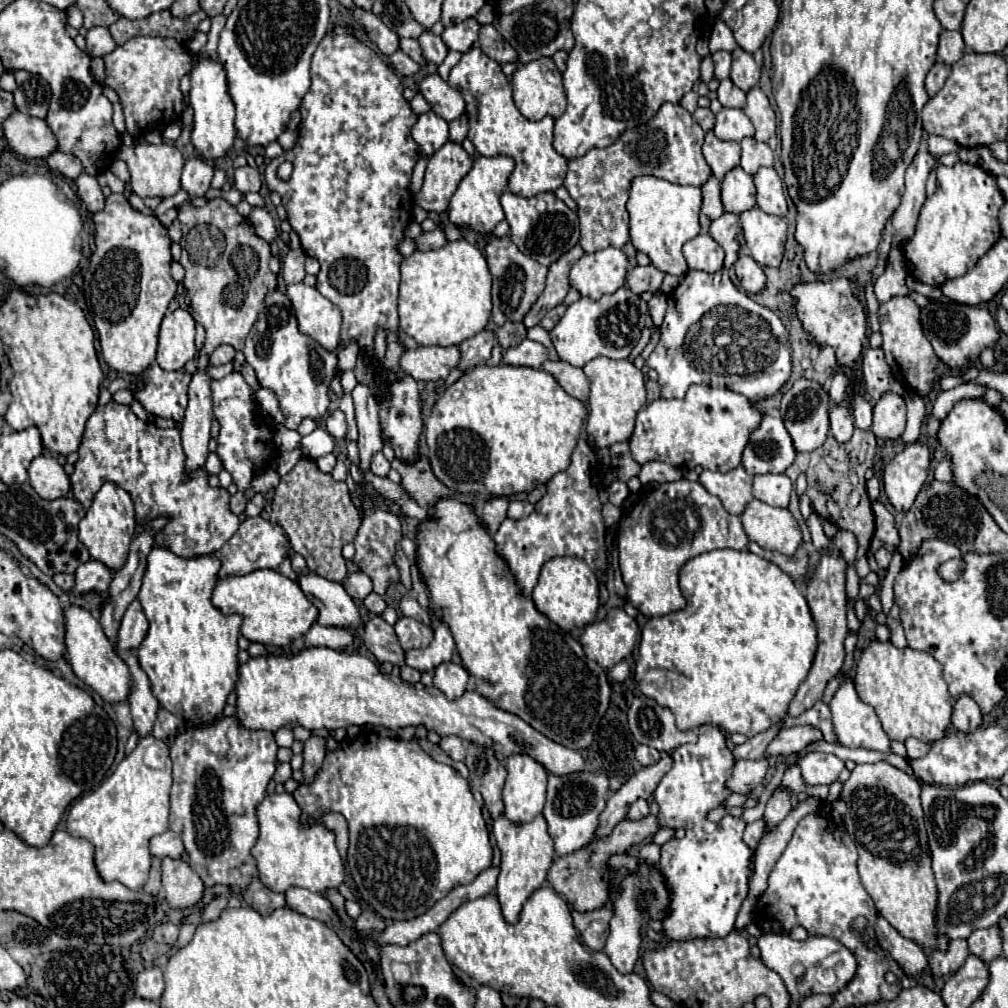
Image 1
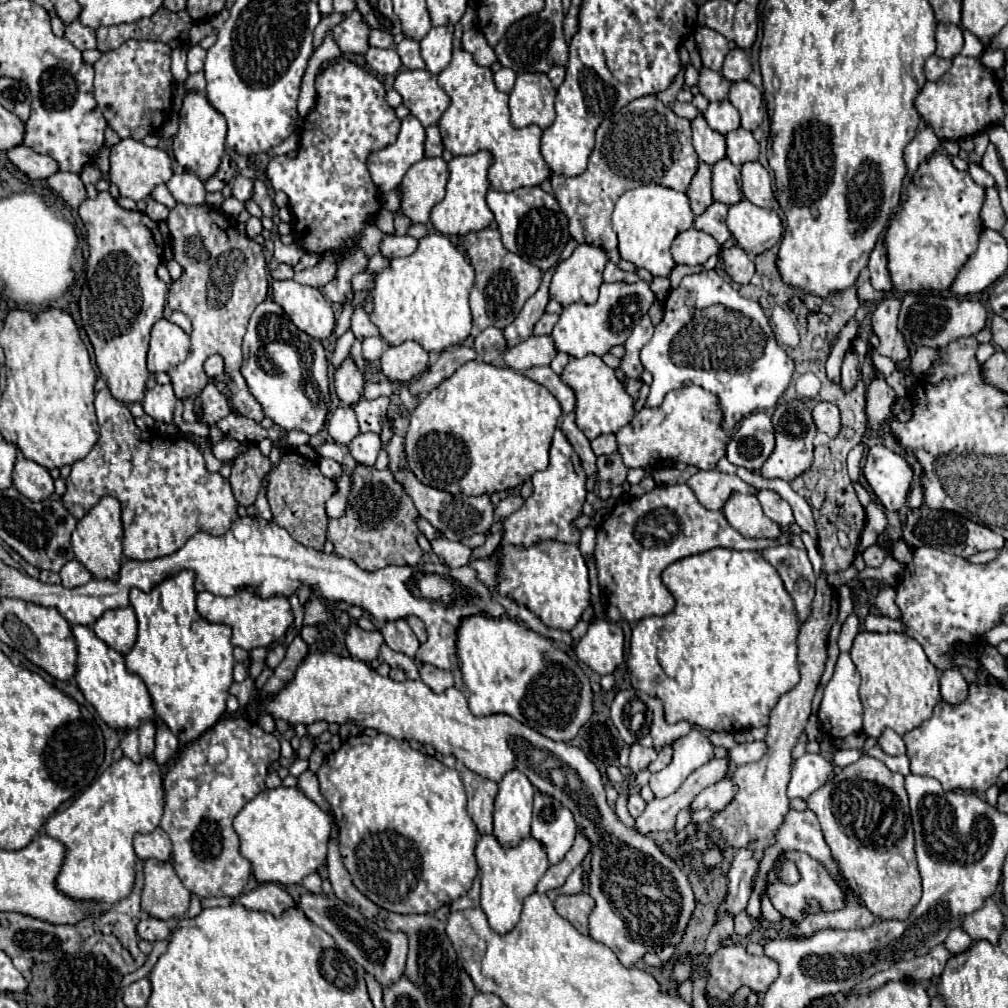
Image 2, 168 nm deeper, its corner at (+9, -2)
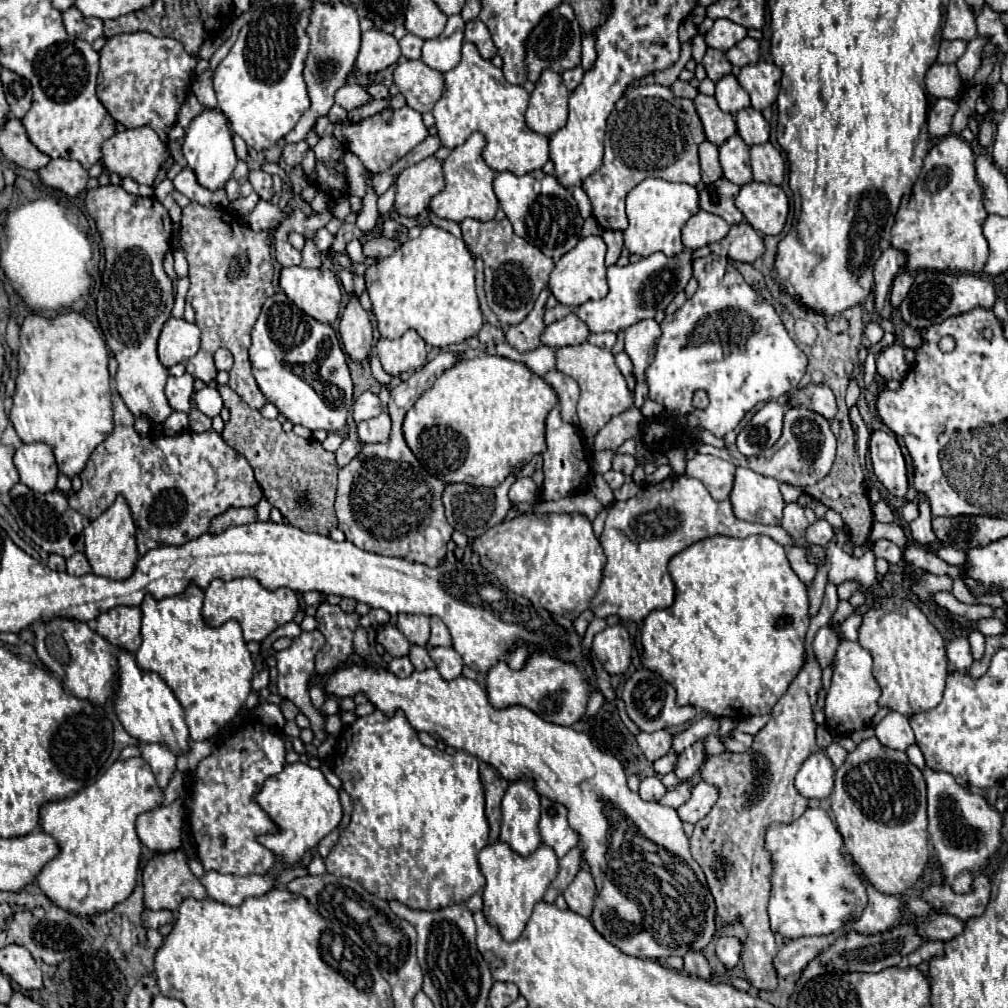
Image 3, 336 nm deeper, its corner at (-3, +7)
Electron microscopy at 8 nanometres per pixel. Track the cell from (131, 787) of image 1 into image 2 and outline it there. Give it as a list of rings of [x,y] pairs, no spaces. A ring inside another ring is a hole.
[[[123,756],[119,762],[113,762],[77,800],[73,800],[69,808],[55,812],[45,822],[45,834],[59,840],[65,846],[65,860],[55,880],[57,890],[73,900],[93,900],[101,904],[115,904],[129,896],[135,882],[137,860],[133,850],[133,836],[137,832],[153,832],[159,826],[162,816],[163,784],[157,762],[153,758],[147,758],[135,764],[127,756]]]

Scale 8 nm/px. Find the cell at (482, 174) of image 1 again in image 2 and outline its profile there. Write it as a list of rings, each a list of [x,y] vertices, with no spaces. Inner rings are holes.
[[[485,150],[467,154],[467,156],[453,156],[453,160],[447,162],[447,168],[449,168],[449,180],[445,186],[447,194],[431,210],[431,222],[437,232],[441,232],[445,236],[463,236],[469,232],[479,232],[493,222],[493,212],[489,210],[489,206],[485,202],[485,194],[489,190],[487,170],[489,170],[491,162],[493,162],[493,158]]]

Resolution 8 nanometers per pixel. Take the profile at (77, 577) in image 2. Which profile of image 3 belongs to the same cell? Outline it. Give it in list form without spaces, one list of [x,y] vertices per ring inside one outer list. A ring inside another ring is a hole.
[[[75,553],[67,559],[67,573],[69,575],[87,575],[91,571],[91,565],[85,557],[85,553]]]

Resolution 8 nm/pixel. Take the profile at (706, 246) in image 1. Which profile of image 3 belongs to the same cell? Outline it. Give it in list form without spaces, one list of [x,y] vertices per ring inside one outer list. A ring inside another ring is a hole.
[[[699,211],[683,227],[683,245],[687,249],[707,247],[715,241],[721,241],[729,233],[729,229],[731,225],[725,223],[721,217],[707,211]]]

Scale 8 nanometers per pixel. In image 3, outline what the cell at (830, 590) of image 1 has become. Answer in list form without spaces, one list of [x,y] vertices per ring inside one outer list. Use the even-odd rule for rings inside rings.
[[[811,655],[787,693],[775,703],[771,721],[755,735],[753,747],[747,753],[709,755],[701,767],[703,781],[719,787],[719,799],[707,817],[695,823],[691,853],[707,877],[721,919],[731,923],[739,915],[749,931],[747,941],[743,941],[743,963],[747,979],[757,989],[775,989],[777,983],[771,965],[777,945],[767,917],[773,863],[765,849],[765,833],[771,825],[789,825],[807,811],[807,797],[795,789],[793,781],[801,763],[817,751],[813,713],[817,693],[823,687],[821,675],[823,667]]]

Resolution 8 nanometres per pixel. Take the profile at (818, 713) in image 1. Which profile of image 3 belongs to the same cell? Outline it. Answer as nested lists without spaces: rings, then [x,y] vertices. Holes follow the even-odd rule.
[[[757,715],[757,717],[749,717],[749,719],[743,719],[739,725],[737,725],[737,729],[739,731],[743,731],[743,733],[749,733],[749,735],[757,735],[763,727],[765,727],[765,723],[769,721],[769,715]]]

